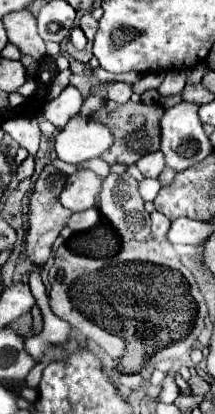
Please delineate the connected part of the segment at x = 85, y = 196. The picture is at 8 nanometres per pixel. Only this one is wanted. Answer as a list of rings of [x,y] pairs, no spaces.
[[[77,170],[67,178],[67,184],[59,196],[61,204],[71,212],[87,210],[95,204],[101,188],[101,178],[91,170]]]

